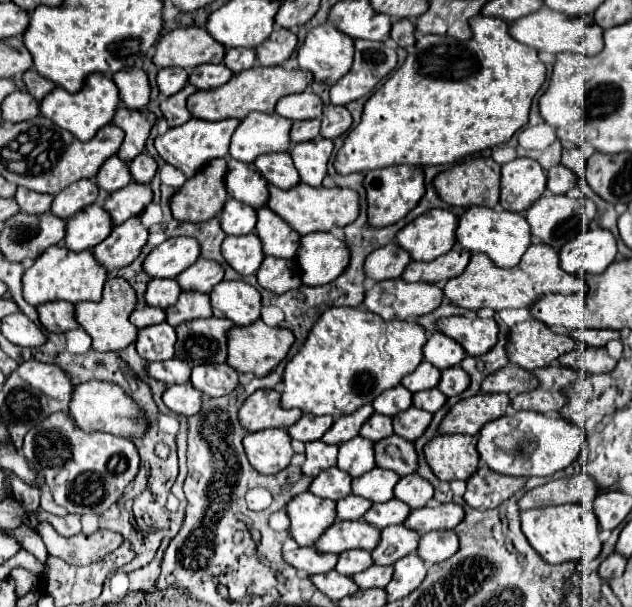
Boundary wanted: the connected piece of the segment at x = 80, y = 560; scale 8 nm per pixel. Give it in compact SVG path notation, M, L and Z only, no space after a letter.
M39 522L37 533L42 538L49 554L74 566L88 566L92 562L102 560L106 554L116 550L124 540L120 534L108 532L108 530L98 530L90 536L76 534L66 540L58 536L48 522Z

